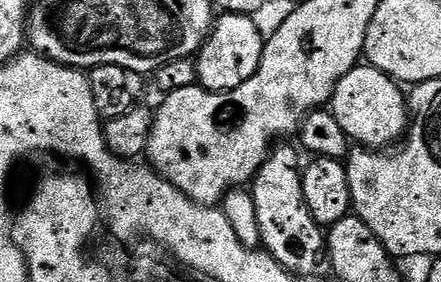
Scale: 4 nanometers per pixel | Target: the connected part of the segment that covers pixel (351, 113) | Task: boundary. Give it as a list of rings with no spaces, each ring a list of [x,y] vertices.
[[[358,65],[336,83],[330,110],[353,144],[369,149],[388,149],[403,140],[410,126],[406,95],[400,91],[403,91],[401,84],[386,73],[367,65]]]

